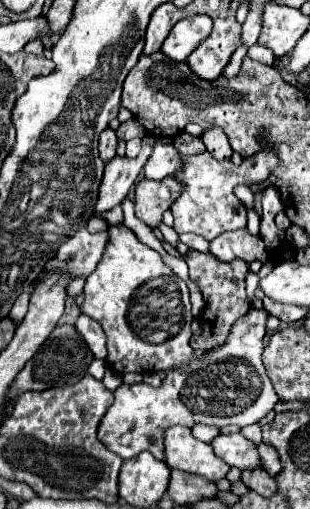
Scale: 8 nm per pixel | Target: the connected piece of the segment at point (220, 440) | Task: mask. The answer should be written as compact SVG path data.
M240 433L218 435L210 441L210 447L230 467L238 467L238 469L260 467L260 457L258 457L256 445L250 443L246 437L242 437Z

